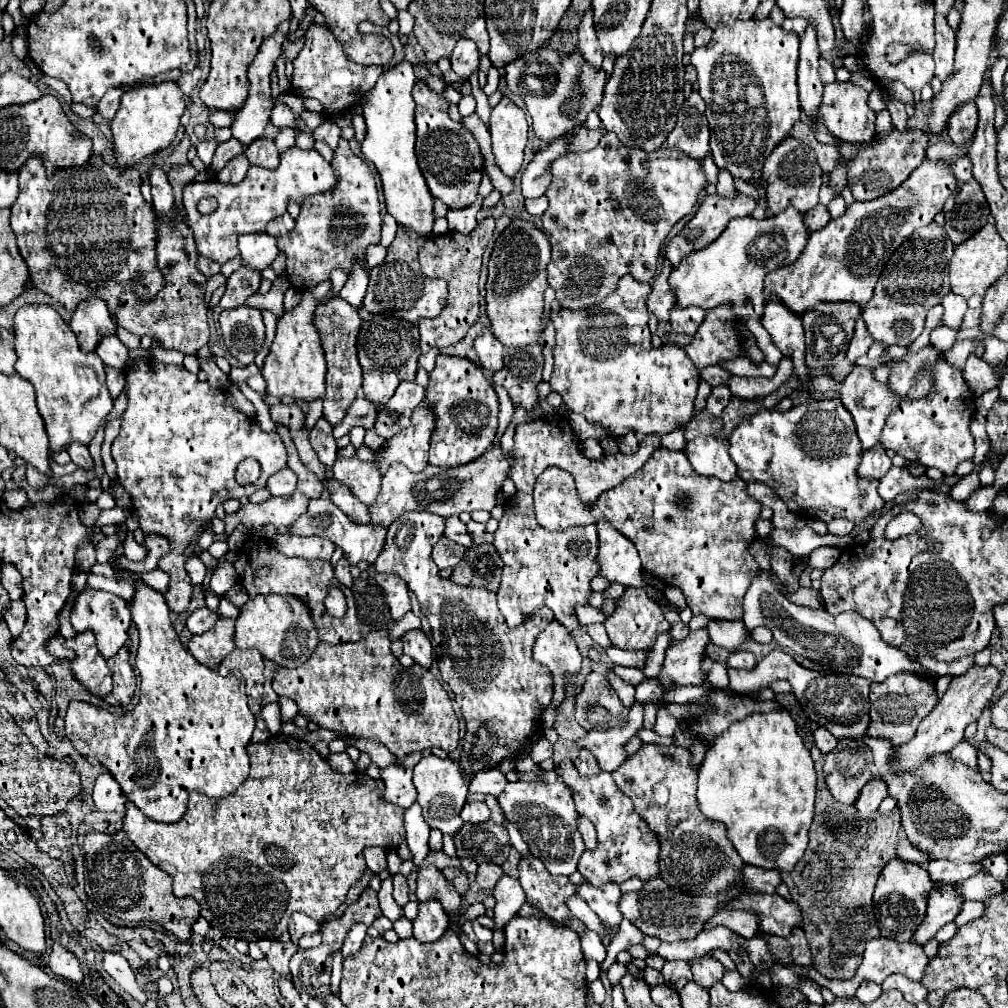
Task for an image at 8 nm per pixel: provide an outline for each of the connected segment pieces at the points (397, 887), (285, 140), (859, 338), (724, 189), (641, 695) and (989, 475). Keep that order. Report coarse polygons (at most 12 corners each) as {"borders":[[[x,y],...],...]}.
{"borders":[[[393,875],[393,897],[405,907],[410,889],[403,875]],[[281,129],[275,145],[281,153],[295,145],[295,131]],[[863,321],[855,327],[847,359],[855,363],[867,355],[873,339],[867,335]],[[719,171],[717,193],[731,197],[735,193],[733,175]],[[645,679],[637,685],[641,703],[659,705],[663,687],[657,679]],[[986,455],[979,473],[982,487],[991,486],[995,481],[995,470]]]}

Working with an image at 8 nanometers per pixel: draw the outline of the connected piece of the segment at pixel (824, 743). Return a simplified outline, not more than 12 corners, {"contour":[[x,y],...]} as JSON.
{"contour":[[825,727],[813,731],[815,745],[823,755],[833,751],[839,743]]}

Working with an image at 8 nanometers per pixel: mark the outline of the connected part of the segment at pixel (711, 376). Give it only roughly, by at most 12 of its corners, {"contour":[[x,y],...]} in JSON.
{"contour":[[719,365],[698,370],[701,379],[713,387],[727,385],[731,373]]}

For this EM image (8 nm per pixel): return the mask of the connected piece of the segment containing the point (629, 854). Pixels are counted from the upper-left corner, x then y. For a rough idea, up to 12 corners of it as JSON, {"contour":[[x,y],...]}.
{"contour":[[609,773],[561,779],[599,837],[577,871],[599,887],[659,877],[659,837]]}

